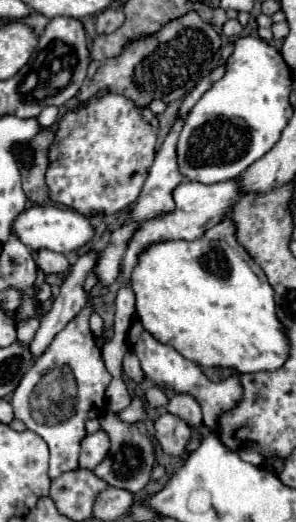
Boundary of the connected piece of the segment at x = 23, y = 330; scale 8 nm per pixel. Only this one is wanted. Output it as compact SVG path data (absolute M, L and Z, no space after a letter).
M39 316L21 320L19 326L17 326L17 340L19 340L21 344L29 344L29 342L33 340L37 328L39 328Z

